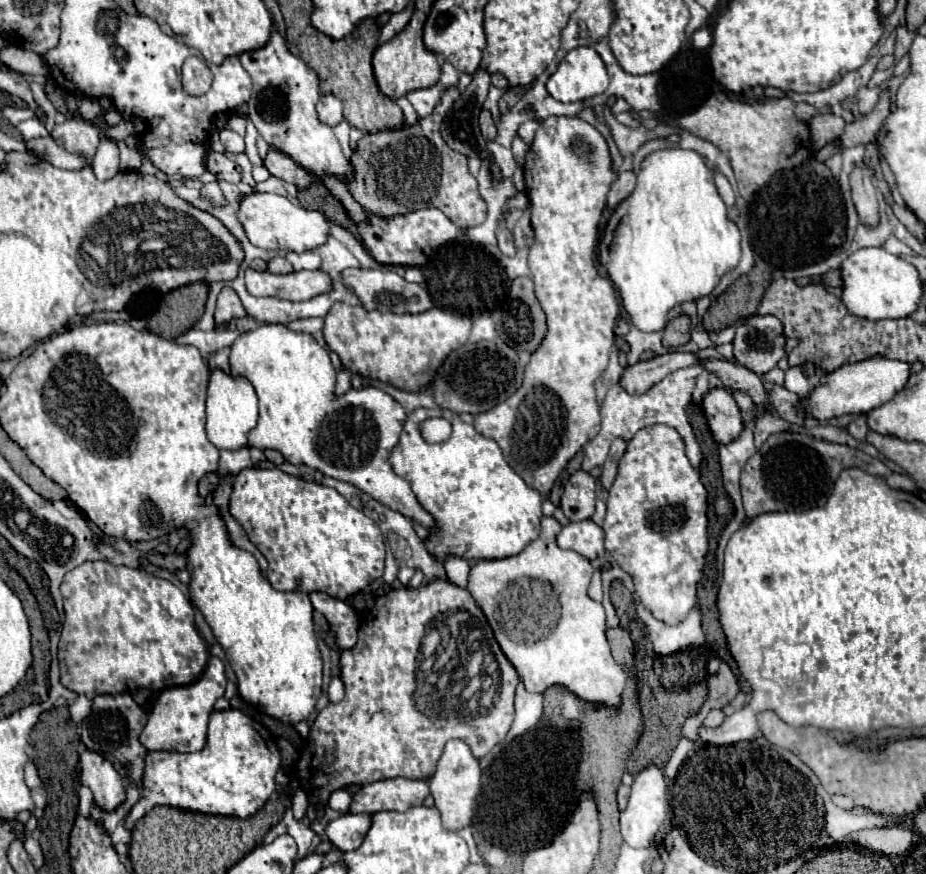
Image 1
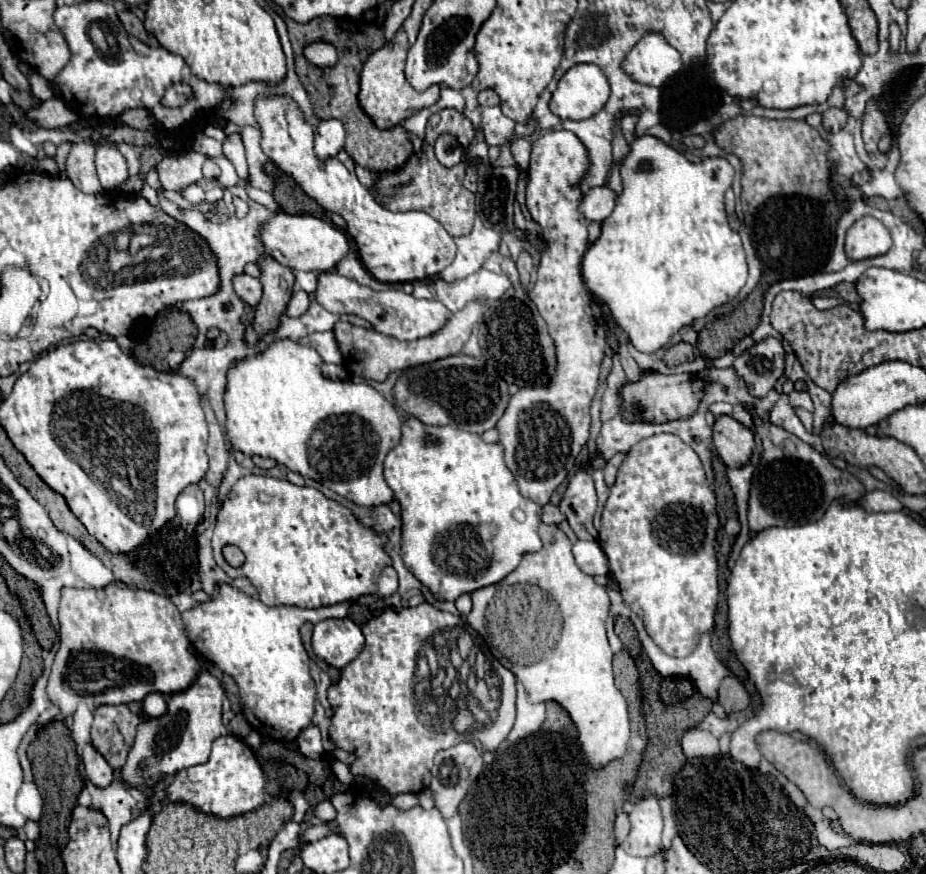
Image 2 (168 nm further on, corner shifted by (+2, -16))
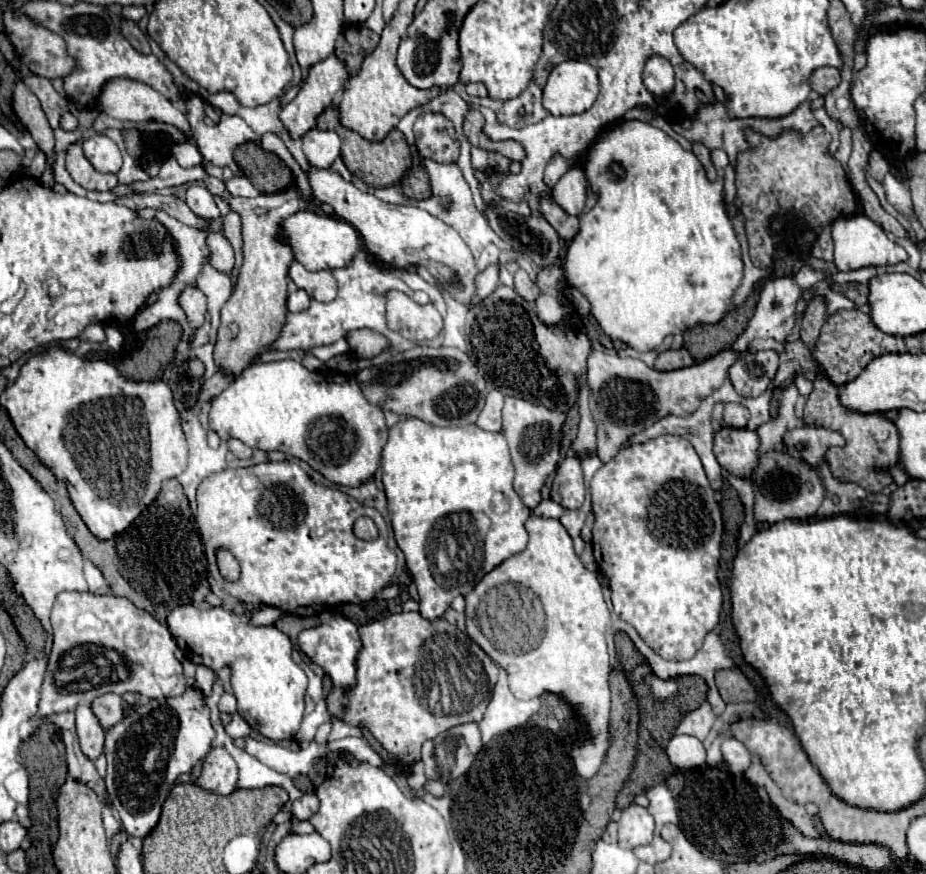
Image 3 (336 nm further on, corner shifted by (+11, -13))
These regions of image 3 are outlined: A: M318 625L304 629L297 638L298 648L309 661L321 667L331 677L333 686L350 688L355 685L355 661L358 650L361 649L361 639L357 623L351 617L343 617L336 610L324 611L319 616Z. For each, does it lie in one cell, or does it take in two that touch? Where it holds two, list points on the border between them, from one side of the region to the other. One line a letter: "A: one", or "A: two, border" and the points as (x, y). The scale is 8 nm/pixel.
A: one

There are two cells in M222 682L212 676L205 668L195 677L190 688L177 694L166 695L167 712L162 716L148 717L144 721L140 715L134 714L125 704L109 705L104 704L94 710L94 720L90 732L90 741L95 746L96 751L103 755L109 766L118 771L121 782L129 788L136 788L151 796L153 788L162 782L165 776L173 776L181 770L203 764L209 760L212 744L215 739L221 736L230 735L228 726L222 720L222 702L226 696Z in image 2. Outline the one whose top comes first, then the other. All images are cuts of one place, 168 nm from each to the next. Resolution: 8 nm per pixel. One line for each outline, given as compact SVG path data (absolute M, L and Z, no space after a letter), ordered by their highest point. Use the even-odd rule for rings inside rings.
M205 668L195 677L190 688L177 694L166 695L167 712L162 716L141 720L136 728L133 744L125 764L118 770L121 782L151 796L153 788L165 776L203 764L209 760L212 744L221 736L230 735L222 720L222 702L226 696L222 682Z
M104 704L94 710L94 720L90 732L90 741L96 751L103 755L109 766L118 771L125 764L126 756L133 744L136 728L140 724L140 715L134 714L125 704Z

